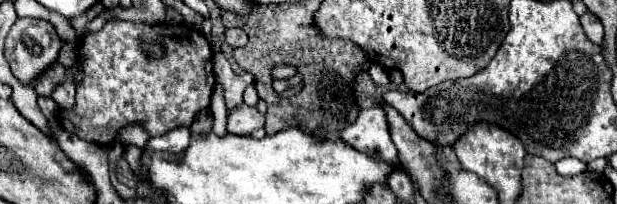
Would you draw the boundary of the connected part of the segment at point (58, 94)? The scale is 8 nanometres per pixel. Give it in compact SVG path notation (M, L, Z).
M68 71L68 77L62 85L58 85L52 93L52 99L56 101L56 105L60 109L72 109L74 107L74 93L76 93L76 87L74 87L74 81L72 81L72 71Z

